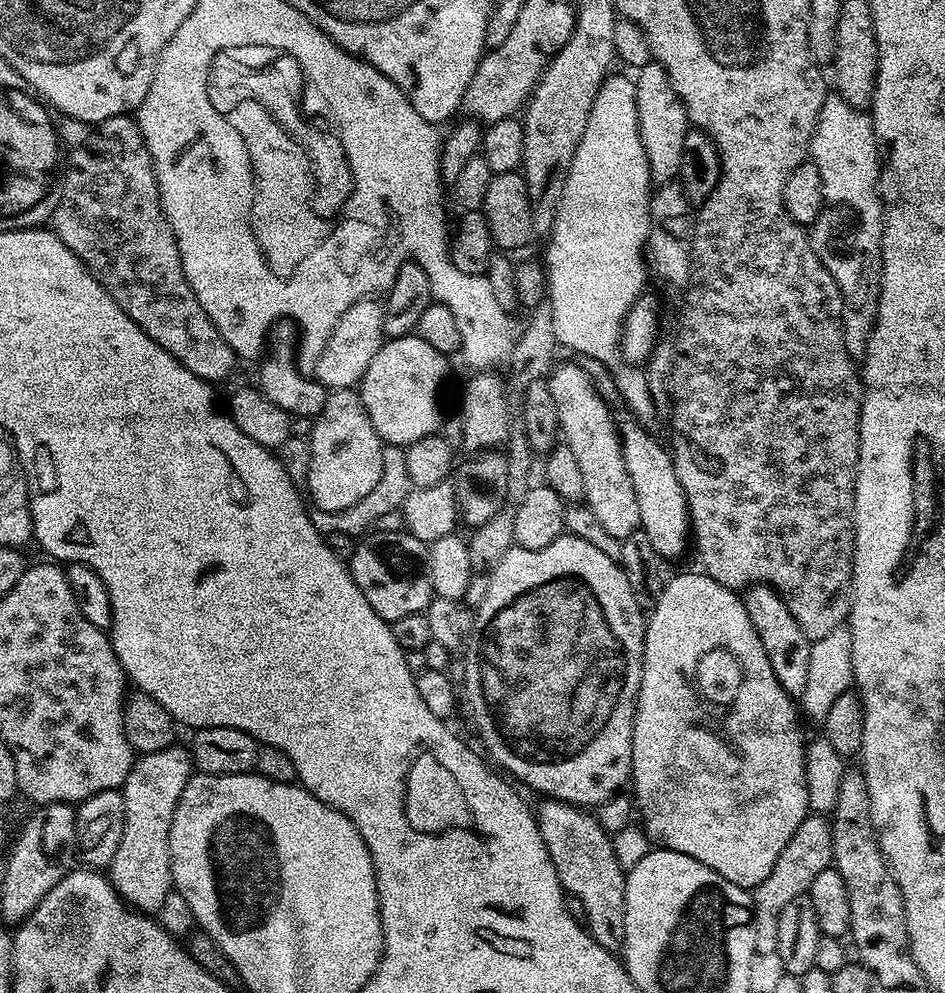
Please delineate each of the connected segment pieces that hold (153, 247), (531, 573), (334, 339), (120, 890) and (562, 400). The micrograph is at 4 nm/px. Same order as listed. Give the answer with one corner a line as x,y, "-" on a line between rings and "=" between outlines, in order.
131,115
106,118
95,125
93,134
82,146
71,149
62,172
60,197
50,221
51,231
88,267
88,273
122,306
122,310
162,350
169,352
190,374
209,382
224,380
236,368
236,351
218,334
218,326
210,322
206,310
198,302
182,266
174,230
164,213
156,171
150,150
142,138
142,130
=
565,534
542,550
526,550
513,546
498,562
488,580
489,588
486,590
485,600
475,609
474,619
470,624
466,651
463,653
464,684
462,680
463,691
464,688
468,691
468,704
472,707
472,716
476,719
480,740
484,743
483,751
489,757
492,755
505,768
503,771
509,777
517,776
526,787
541,792
541,797
564,800
567,804
577,806
595,806
609,800
623,789
620,788
623,784
625,787
629,783
632,775
632,723
642,678
646,627
645,613
630,590
630,582
623,568
617,561
602,554
602,550
590,546
590,542
=
365,298
354,302
354,306
350,306
350,310
342,314
342,318
338,318
338,326
334,326
320,359
315,361
315,379
328,390
355,389
366,374
370,362
374,362
374,354
378,354
385,339
383,303
376,298
=
173,746
166,750
143,753
133,763
122,789
124,794
122,842
118,842
118,850
114,850
114,858
106,872
116,893
129,906
145,914
159,913
162,902
166,902
166,894
173,891
174,888
172,859
170,858
170,826
174,822
174,810
178,806
178,798
182,794
182,790
186,790
186,782
194,775
192,753
187,747
180,747
=
557,363
551,370
548,385
550,394
554,394
554,406
558,406
560,436
573,451
578,470
582,473
582,482
586,485
583,503
594,510
594,518
598,518
606,534
614,534
614,538
625,540
630,533
639,529
640,519
634,485
630,482
630,474
626,474
617,417
612,417
591,374
576,364

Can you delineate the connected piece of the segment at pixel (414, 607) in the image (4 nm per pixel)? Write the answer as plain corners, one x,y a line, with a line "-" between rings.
407,530
386,533
373,531
359,541
350,561
350,571
358,590
366,594
366,602
386,621
403,618
406,614
425,611
434,599
430,566
429,545
414,538

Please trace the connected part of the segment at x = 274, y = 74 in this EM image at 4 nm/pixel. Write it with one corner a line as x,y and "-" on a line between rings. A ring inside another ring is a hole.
221,54
215,56
212,65
208,67
208,91
212,97
212,105
214,110
225,112
228,108
238,106
242,102
254,102
257,106
262,106
262,110
266,110
269,116
274,118
274,122
278,122
278,126
282,126
282,130
286,130
294,138
294,142
298,142
298,146
302,146
302,150
306,154
306,158
310,160
312,173
314,174
314,182
316,189
312,195
312,208
318,215
325,218
336,218
344,211
344,204
350,198
352,193
352,172
348,169
348,160
342,154
339,143
330,141
324,137
324,132
320,128
315,128
306,117
300,113
300,87
305,87
306,81
303,72
300,71
299,62
293,56
277,55
276,60
272,60
269,64
264,64
261,68
247,68
240,60
228,56
232,54

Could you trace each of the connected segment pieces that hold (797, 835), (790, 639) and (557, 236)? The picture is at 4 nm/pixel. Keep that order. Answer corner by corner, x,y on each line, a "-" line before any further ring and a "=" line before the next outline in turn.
809,814
794,830
794,838
786,842
786,850
778,854
778,862
774,862
774,870
762,878
762,882
752,892
752,911
754,913
754,927
756,930
756,951
761,957
771,957
778,946
778,914
794,898
805,895
809,886
822,874
822,870
833,867
832,855
834,842
832,841
832,825
823,815
=
771,584
751,585
743,593
742,599
746,614
750,614
750,622
762,642
762,650
766,650
766,658
770,658
770,667
774,670
774,678
778,678
778,686
782,686
788,696
799,698
802,690
806,690
812,641
802,634
802,626
794,622
794,614
786,610
786,602
782,602
=
609,75
594,98
594,106
590,106
590,118
586,118
586,130
582,130
582,142
578,142
578,150
566,178
566,190
562,190
562,202
558,202
558,214
548,238
550,244
544,265
548,274
557,343
563,347
565,344
570,351
581,352
608,368
617,367
616,388
632,414
657,411
648,389
647,375
639,367
622,362
620,351
620,330
624,327
626,314
645,291
648,202
653,191
646,150
638,130
635,83
629,77
627,80
624,76

